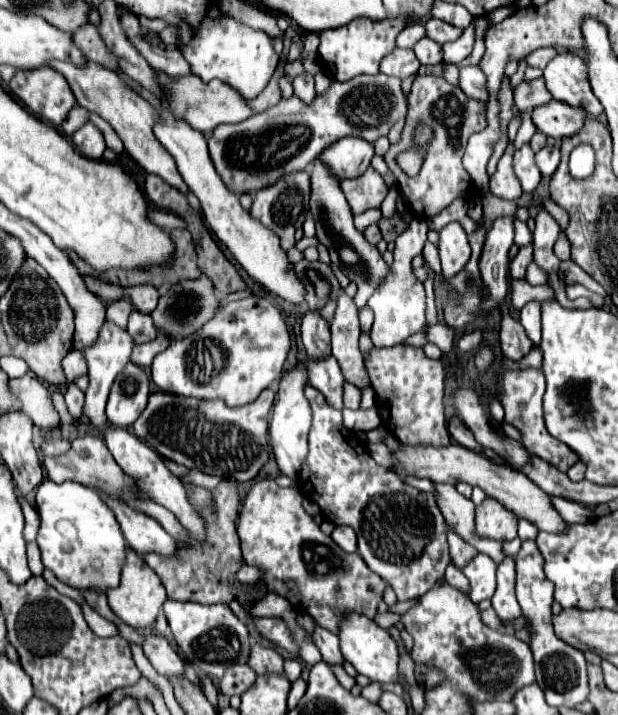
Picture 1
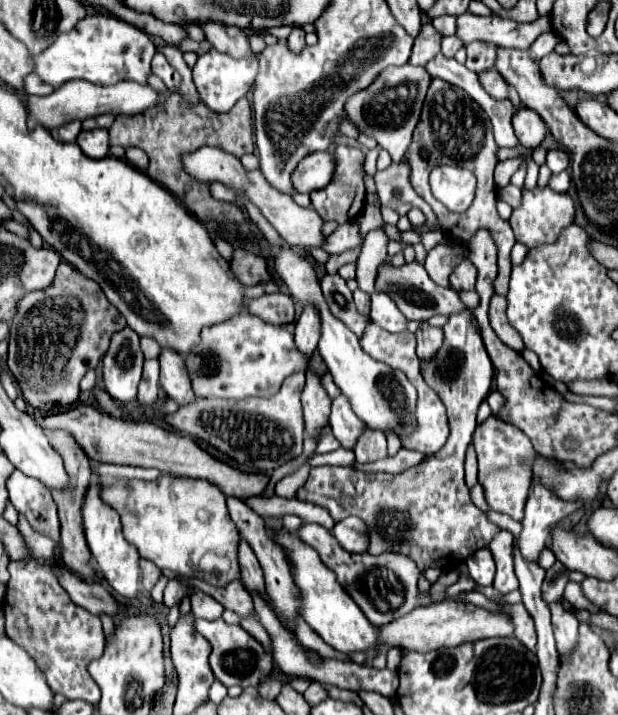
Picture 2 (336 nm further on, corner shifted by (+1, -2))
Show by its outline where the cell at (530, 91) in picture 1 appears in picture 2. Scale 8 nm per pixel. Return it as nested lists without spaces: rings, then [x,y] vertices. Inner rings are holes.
[[[491,69],[491,71],[485,71],[483,75],[479,75],[481,83],[483,83],[483,89],[495,97],[495,99],[507,99],[509,97],[509,83],[501,77],[501,73],[497,69]]]

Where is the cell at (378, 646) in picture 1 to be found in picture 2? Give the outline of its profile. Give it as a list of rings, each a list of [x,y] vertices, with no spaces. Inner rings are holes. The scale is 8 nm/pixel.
[[[277,533],[275,541],[285,547],[291,555],[293,569],[291,575],[295,575],[295,583],[299,583],[299,589],[303,591],[303,617],[311,625],[311,629],[333,649],[351,655],[351,653],[365,653],[369,651],[375,643],[379,633],[375,627],[367,621],[363,611],[357,607],[357,603],[339,587],[335,581],[335,573],[323,565],[319,555],[307,547],[301,539],[295,539],[289,533]]]

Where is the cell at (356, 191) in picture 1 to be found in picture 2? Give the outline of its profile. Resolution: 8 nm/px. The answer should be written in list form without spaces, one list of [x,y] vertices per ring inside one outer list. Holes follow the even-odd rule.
[[[337,147],[335,149],[337,157],[337,167],[331,183],[321,189],[311,193],[311,205],[319,213],[323,221],[337,221],[339,225],[353,221],[365,207],[365,181],[363,181],[363,163],[365,163],[365,153],[355,147]]]

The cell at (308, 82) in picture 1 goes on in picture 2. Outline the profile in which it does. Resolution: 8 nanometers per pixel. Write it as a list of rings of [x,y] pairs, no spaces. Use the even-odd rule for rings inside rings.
[[[293,27],[293,33],[287,37],[287,47],[293,53],[301,53],[305,49],[305,33],[301,27]]]

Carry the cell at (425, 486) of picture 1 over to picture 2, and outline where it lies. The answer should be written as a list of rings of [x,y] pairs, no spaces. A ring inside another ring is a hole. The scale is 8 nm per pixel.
[[[337,449],[333,453],[325,453],[325,455],[313,455],[309,459],[305,459],[305,465],[309,467],[321,467],[321,465],[341,465],[341,467],[355,467],[355,455],[351,449]]]

